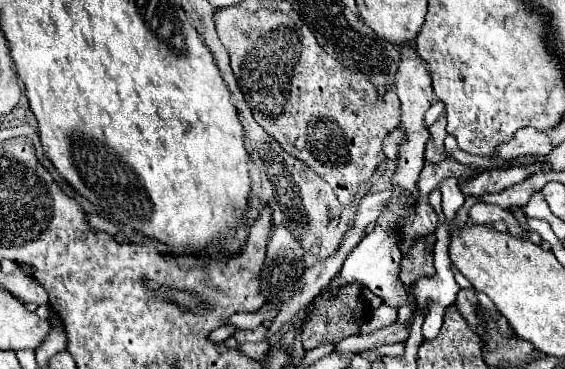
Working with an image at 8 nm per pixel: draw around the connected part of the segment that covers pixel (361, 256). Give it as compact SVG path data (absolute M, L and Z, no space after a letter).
M408 198L404 202L394 204L392 208L384 210L380 214L380 218L376 220L376 228L372 234L364 236L360 240L360 244L352 250L352 254L348 254L348 258L344 260L344 266L340 270L340 274L336 274L336 278L332 278L330 286L326 288L328 294L336 294L336 290L340 290L340 286L348 286L348 284L358 284L360 288L368 288L372 290L376 296L382 298L384 304L392 306L392 308L400 308L402 304L408 304L410 300L410 286L406 286L400 280L400 252L398 252L398 242L400 242L400 234L398 234L398 224L400 220L406 216L406 208L410 204L414 204L414 198Z

